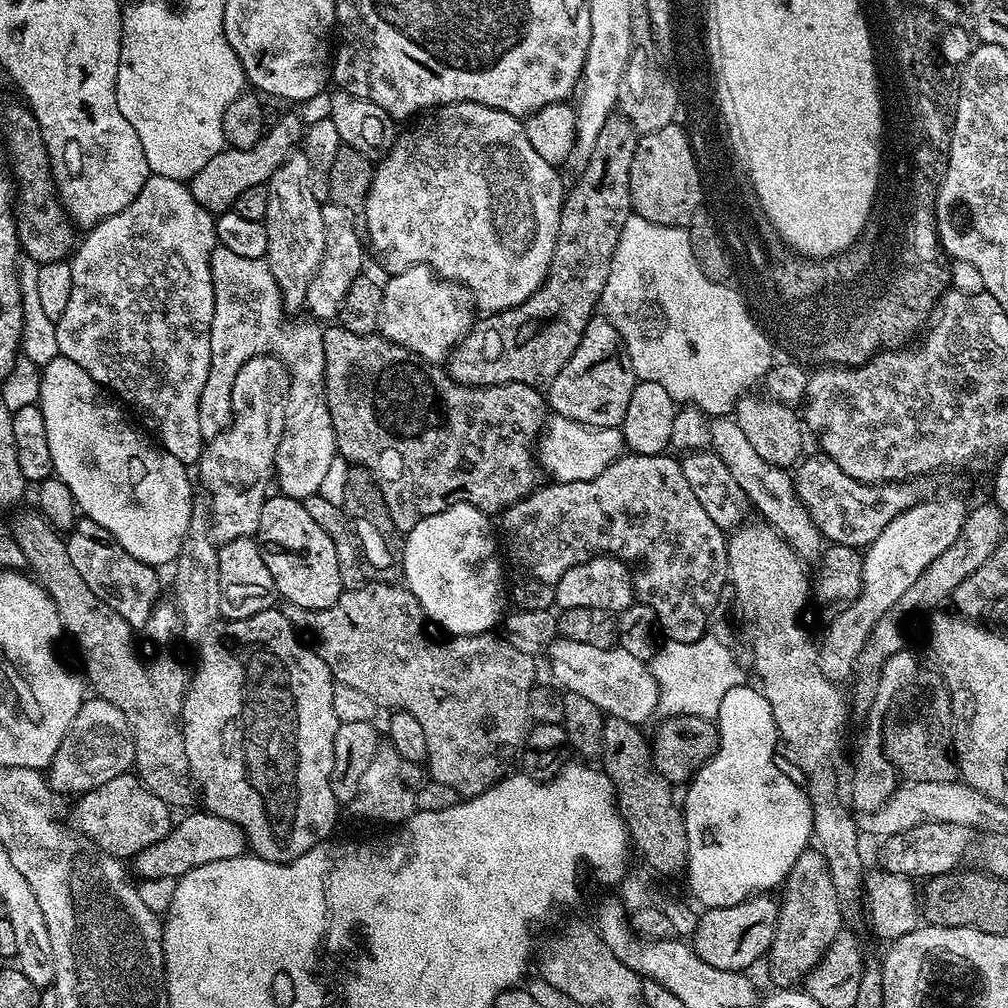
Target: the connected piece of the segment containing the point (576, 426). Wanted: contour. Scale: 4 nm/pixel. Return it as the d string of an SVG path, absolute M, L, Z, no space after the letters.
M553 415L537 441L537 461L541 469L557 483L590 481L602 474L626 450L620 428L588 426L565 416Z

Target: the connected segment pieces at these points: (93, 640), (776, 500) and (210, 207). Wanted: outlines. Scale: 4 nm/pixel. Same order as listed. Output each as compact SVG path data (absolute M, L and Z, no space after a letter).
M39 511L20 512L12 520L11 535L15 536L18 546L22 550L27 567L31 575L39 584L48 591L48 596L56 604L56 609L60 614L60 623L63 631L68 632L76 639L76 644L80 647L80 652L84 655L85 679L97 697L106 700L116 706L126 716L126 720L132 728L135 739L135 760L134 770L140 780L152 793L158 794L162 802L166 802L173 809L187 809L188 803L194 800L194 781L188 770L188 759L186 758L186 746L184 745L184 733L179 723L172 724L173 717L167 708L160 703L160 697L149 681L148 669L143 661L138 662L132 653L132 636L134 629L128 625L126 618L122 614L117 614L115 610L110 610L110 606L90 586L86 586L86 578L78 574L74 562L70 559L68 541L57 529L48 523L47 519Z
M716 418L711 421L712 429L711 447L726 462L726 470L742 486L742 490L748 495L751 507L761 512L763 523L775 528L784 541L795 551L797 556L805 562L819 561L822 556L822 549L826 541L821 535L816 523L810 518L806 506L798 498L796 485L793 477L785 469L768 464L759 456L758 450L750 446L746 434L742 434L742 426L736 424L732 418Z
M294 111L288 112L276 125L269 127L264 136L253 148L229 148L214 154L198 174L194 174L190 187L194 198L206 211L219 214L229 211L235 205L238 194L250 190L250 186L267 185L268 179L275 174L278 166L282 166L298 145L303 141L305 121Z

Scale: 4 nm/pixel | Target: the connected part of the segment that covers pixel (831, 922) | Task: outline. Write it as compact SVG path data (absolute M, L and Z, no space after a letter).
M809 850L803 852L794 862L790 874L784 879L782 893L784 900L779 905L776 936L769 946L766 963L772 967L772 980L775 987L788 990L799 985L804 977L818 966L818 962L826 954L830 942L842 931L845 916L840 912L838 894L834 890L834 878L830 878L830 870L823 852Z

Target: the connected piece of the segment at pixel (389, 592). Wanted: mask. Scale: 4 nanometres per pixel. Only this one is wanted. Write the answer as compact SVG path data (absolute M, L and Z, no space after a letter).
M368 582L358 590L341 591L338 602L329 608L310 610L306 606L285 603L282 611L307 637L322 662L330 666L332 679L337 684L362 690L362 694L374 698L381 709L409 712L418 718L418 726L426 738L426 769L431 779L450 786L457 797L467 798L482 794L513 771L512 763L515 760L517 763L523 753L528 729L533 723L530 690L538 683L537 661L522 654L522 650L514 650L503 635L479 632L473 636L428 640L429 625L418 598L414 598L407 586L383 582Z

